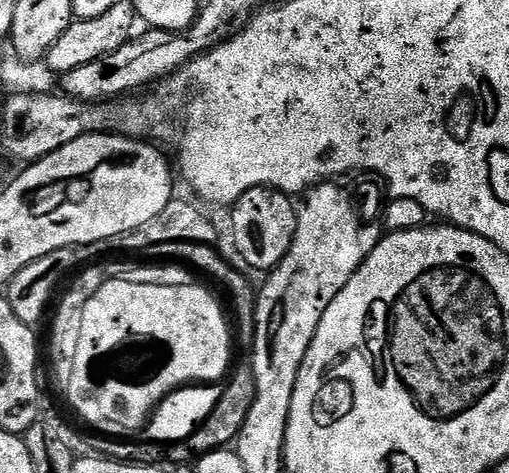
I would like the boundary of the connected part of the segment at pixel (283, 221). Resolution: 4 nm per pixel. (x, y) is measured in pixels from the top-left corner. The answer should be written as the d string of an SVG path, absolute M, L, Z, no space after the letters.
M270 186L254 187L246 191L231 206L232 213L232 241L240 252L240 257L252 269L271 271L290 251L292 240L296 234L297 206L292 206L293 198L280 189Z

